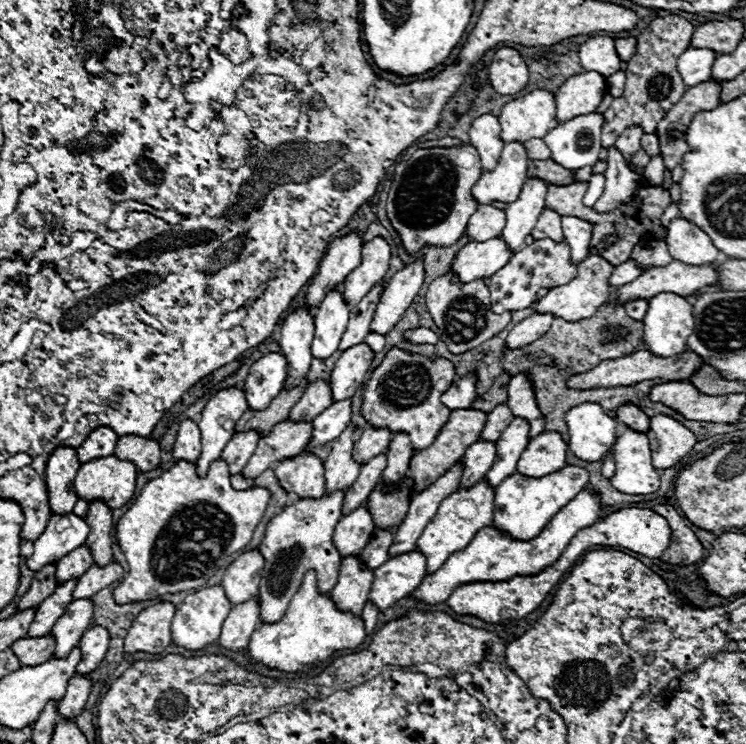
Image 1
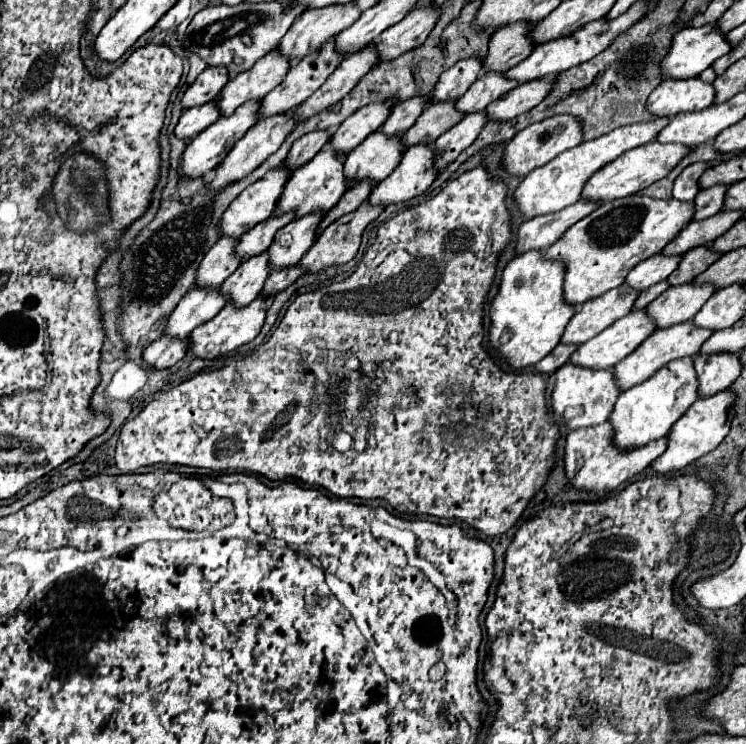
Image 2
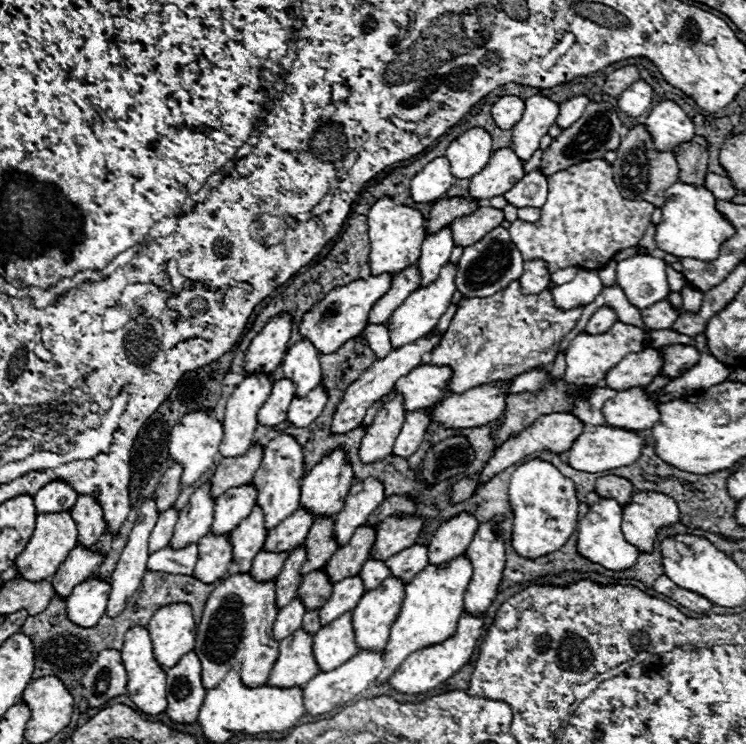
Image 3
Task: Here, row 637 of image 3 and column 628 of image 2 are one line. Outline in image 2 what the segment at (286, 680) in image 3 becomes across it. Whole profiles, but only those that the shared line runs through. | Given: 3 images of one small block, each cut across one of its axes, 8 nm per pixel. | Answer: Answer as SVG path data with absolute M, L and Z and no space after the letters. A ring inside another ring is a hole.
M618 286L608 290L606 294L584 302L576 314L570 318L564 334L562 344L584 344L604 328L608 328L614 320L630 314L634 298L638 296L636 290L628 286Z

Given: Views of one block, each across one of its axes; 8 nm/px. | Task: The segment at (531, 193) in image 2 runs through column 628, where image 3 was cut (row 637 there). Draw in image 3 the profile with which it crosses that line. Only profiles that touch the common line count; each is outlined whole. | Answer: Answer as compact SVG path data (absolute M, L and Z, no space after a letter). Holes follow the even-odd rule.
M134 626L126 632L124 636L124 646L120 650L126 674L128 674L128 688L126 694L130 696L130 700L144 712L150 716L156 716L160 712L166 710L166 674L164 670L156 664L154 654L152 654L152 640L146 628L142 626Z

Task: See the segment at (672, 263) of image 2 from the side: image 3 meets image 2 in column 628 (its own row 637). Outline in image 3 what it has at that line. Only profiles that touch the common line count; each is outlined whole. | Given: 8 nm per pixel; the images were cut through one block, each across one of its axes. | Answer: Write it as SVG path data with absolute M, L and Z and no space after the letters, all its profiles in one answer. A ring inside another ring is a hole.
M294 598L286 608L282 608L276 616L274 628L272 628L272 636L274 640L284 640L284 636L290 636L292 632L296 632L302 626L302 616L304 616L304 606L298 598Z

